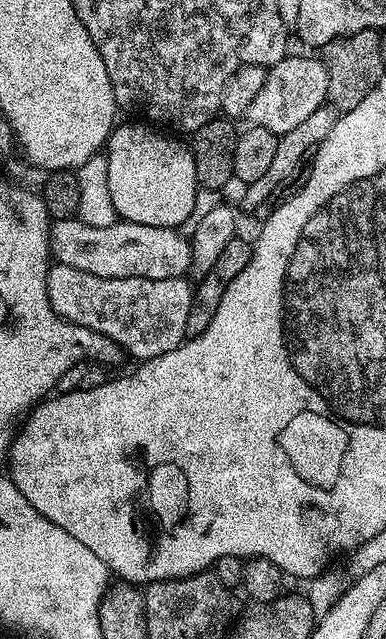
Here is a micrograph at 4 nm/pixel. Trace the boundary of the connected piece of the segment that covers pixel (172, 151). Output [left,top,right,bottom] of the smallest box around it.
[106,125,198,228]

